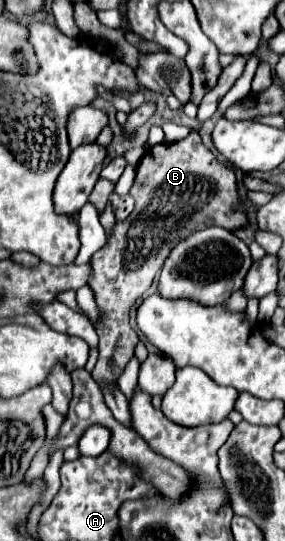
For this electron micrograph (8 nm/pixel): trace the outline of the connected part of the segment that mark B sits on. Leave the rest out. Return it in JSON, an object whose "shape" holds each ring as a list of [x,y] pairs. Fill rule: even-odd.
{"shape":[[[197,132],[175,144],[153,146],[139,162],[131,196],[135,198],[133,214],[117,224],[111,240],[91,258],[93,274],[89,286],[99,304],[99,360],[91,374],[99,386],[103,382],[117,384],[117,378],[133,358],[139,336],[129,326],[129,308],[151,286],[157,270],[177,242],[187,238],[197,226],[217,224],[233,232],[249,226],[243,198],[237,194],[235,174],[213,158]],[[183,206],[197,208],[183,214]]]}

